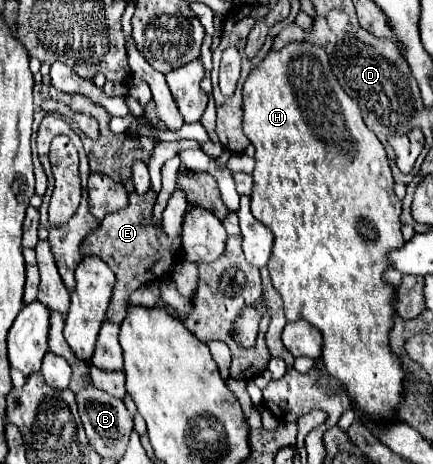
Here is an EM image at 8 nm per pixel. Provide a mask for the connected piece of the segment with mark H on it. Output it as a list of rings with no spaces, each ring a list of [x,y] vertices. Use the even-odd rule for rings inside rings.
[[[289,43],[285,45],[281,51],[269,51],[269,55],[251,71],[251,75],[247,77],[245,85],[243,85],[243,131],[249,137],[249,141],[255,147],[255,171],[253,171],[253,179],[255,179],[255,187],[251,193],[251,213],[257,221],[265,223],[271,233],[273,233],[273,251],[271,251],[271,259],[269,259],[269,273],[271,273],[271,281],[273,287],[279,291],[281,299],[283,299],[283,307],[285,307],[285,317],[287,321],[297,321],[297,319],[305,319],[309,321],[315,329],[321,331],[323,335],[323,351],[321,351],[321,359],[323,365],[327,369],[327,373],[331,377],[335,377],[345,393],[351,397],[353,401],[353,409],[357,413],[363,413],[363,417],[367,421],[385,425],[397,419],[397,411],[407,395],[405,383],[411,379],[411,371],[403,369],[399,357],[391,351],[389,345],[389,331],[393,327],[393,317],[395,317],[395,301],[397,301],[397,289],[389,283],[385,283],[383,275],[385,271],[391,267],[389,265],[389,253],[393,249],[401,249],[401,245],[405,245],[403,233],[401,233],[401,201],[397,199],[395,191],[393,191],[393,177],[391,177],[391,169],[387,163],[387,155],[383,145],[379,143],[379,139],[365,127],[361,111],[357,107],[357,103],[345,95],[345,91],[341,89],[339,81],[335,79],[331,65],[329,65],[329,57],[325,53],[323,47],[319,45],[311,45],[311,43]]]

